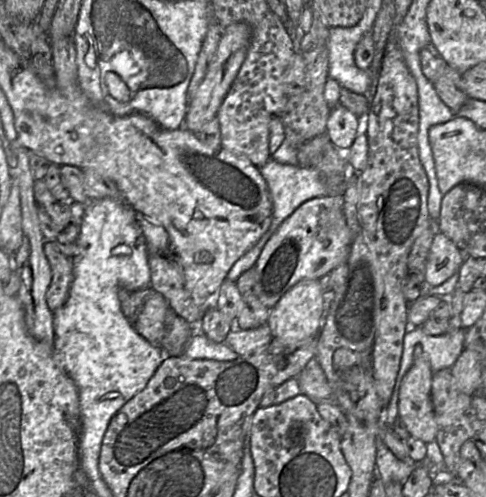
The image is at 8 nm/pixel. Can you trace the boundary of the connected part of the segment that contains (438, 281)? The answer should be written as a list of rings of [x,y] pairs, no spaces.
[[[444,233],[436,234],[426,261],[426,286],[436,287],[443,284],[460,269],[462,263],[457,245]]]

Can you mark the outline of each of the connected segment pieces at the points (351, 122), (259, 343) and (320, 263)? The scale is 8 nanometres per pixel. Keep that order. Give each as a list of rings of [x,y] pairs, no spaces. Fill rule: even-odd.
[[[342,104],[330,110],[327,121],[327,137],[339,150],[349,150],[361,132],[362,121]]]
[[[266,323],[254,329],[234,328],[228,333],[223,343],[240,357],[258,352],[270,344],[272,340],[271,330]]]
[[[322,196],[301,204],[265,244],[255,270],[254,294],[270,310],[280,298],[302,280],[320,280],[346,263],[353,234],[343,211],[343,196]]]

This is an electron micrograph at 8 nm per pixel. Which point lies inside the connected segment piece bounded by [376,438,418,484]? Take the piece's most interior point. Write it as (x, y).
(389, 468)

